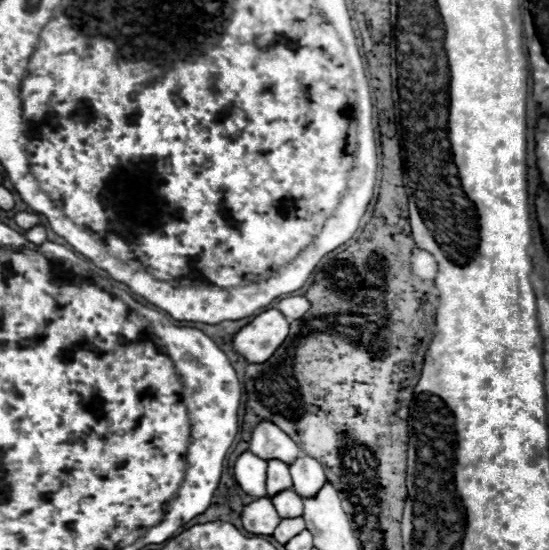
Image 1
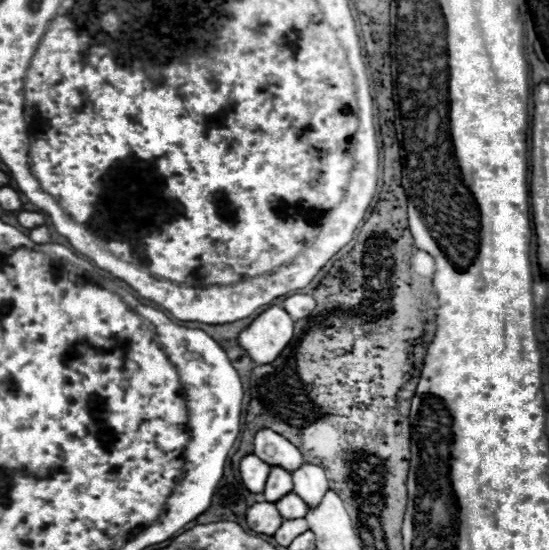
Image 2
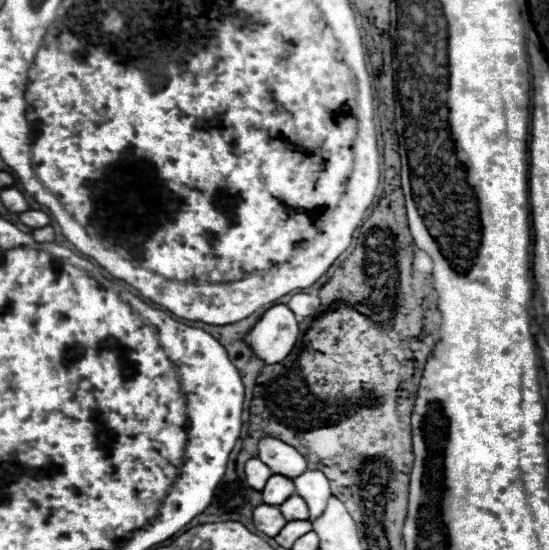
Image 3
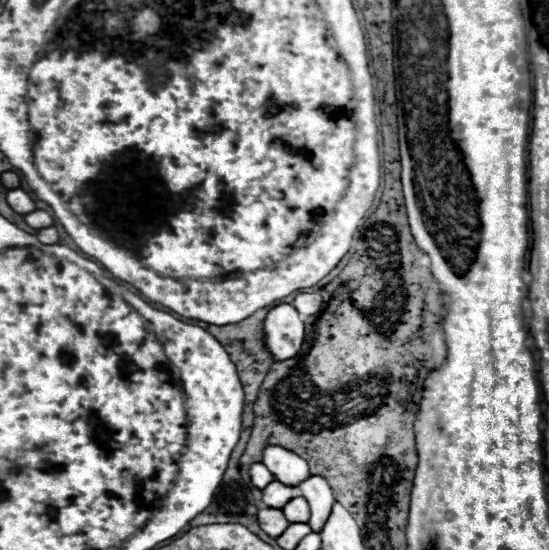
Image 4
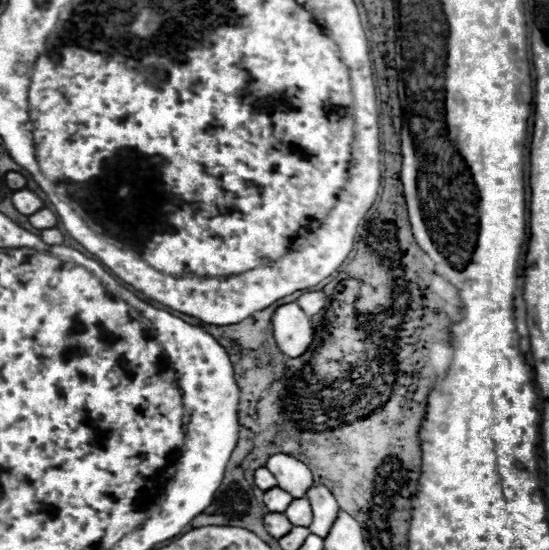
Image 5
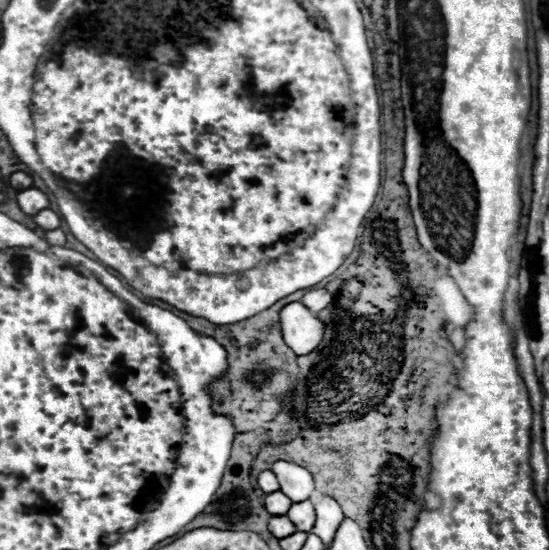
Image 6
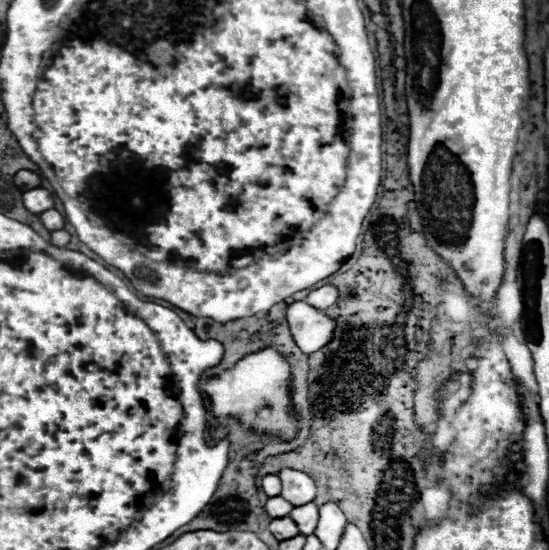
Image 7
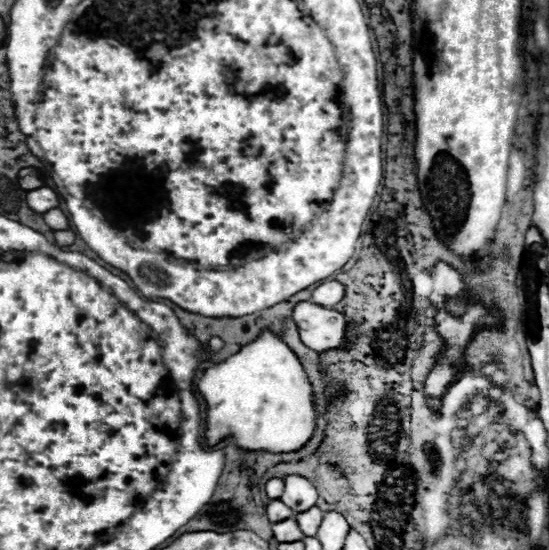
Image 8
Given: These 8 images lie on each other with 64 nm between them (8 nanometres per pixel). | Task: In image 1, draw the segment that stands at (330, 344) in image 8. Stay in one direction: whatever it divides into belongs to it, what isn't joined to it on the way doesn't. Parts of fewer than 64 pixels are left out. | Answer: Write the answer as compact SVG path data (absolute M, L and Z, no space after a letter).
M270 308L240 328L232 336L232 346L250 364L262 364L286 340L288 330L288 320L276 308Z

